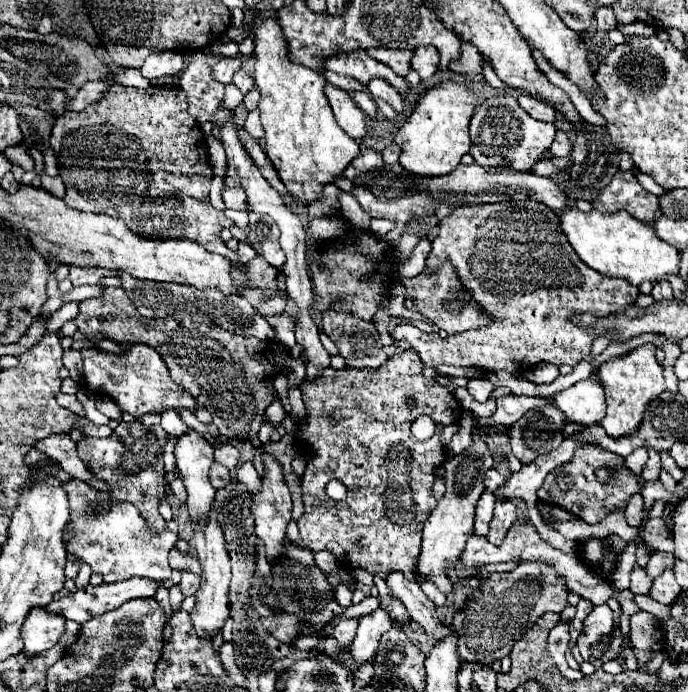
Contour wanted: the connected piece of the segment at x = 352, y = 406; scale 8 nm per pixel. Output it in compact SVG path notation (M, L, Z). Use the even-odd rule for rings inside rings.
M410 348L410 350L404 350L402 354L390 356L388 362L386 362L384 366L380 366L380 368L360 368L360 370L356 370L356 368L342 368L342 370L326 368L326 370L322 370L322 374L320 374L314 382L304 380L302 386L300 386L300 388L302 388L302 394L304 394L306 410L308 410L308 426L306 426L306 428L300 426L296 438L298 438L298 442L302 442L300 446L310 446L310 448L314 448L314 456L308 460L306 472L304 472L304 476L302 476L304 514L302 514L300 520L298 520L302 544L308 546L308 548L314 550L314 552L318 552L318 550L330 550L330 552L334 552L334 556L342 562L342 566L350 566L350 568L358 568L358 566L360 566L360 568L366 568L368 572L380 574L382 578L386 578L386 574L392 572L392 570L400 570L402 574L406 574L406 578L416 578L416 576L414 576L414 568L416 568L416 560L418 560L418 554L420 554L422 528L424 528L426 518L432 514L432 510L434 510L436 504L438 504L436 498L434 498L434 494L432 494L434 474L436 474L436 470L446 462L446 448L444 448L444 444L442 444L442 440L440 440L440 434L442 434L444 426L448 426L448 424L452 424L452 422L458 422L460 416L462 416L462 406L458 404L458 400L454 398L454 394L452 394L446 386L442 386L442 384L438 384L438 382L434 382L434 380L428 380L428 378L422 374L422 368L424 368L424 364L420 362L420 356L416 354L416 350ZM408 400L412 400L414 404L410 406ZM422 414L428 414L428 416L436 422L436 426L438 426L436 436L430 438L430 440L426 440L426 442L416 440L416 438L412 436L412 432L410 432L410 424L412 424L418 416L422 416ZM334 478L340 480L340 482L346 486L346 490L348 490L348 496L346 496L344 502L334 502L334 500L330 500L330 498L326 496L326 492L324 492L324 486L326 486L330 480L334 480ZM356 540L362 540L362 548L356 546Z

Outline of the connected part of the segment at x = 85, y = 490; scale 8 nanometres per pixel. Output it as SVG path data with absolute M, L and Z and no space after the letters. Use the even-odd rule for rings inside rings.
M82 480L66 482L66 492L70 498L70 520L74 522L74 534L66 542L66 550L80 556L90 568L104 576L104 582L126 580L130 576L144 576L156 582L170 578L172 568L168 566L168 552L178 540L176 534L164 530L160 534L148 534L144 520L138 510L130 504L114 506L112 510L94 512L90 508L92 500L98 500L98 492Z

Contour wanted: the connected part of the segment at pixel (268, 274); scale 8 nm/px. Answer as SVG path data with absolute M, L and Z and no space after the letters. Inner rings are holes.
M256 256L256 258L246 266L246 270L248 270L248 274L250 274L252 286L264 288L264 292L266 292L268 298L276 296L276 292L278 292L278 290L276 290L276 272L274 272L274 268L272 268L266 260L262 260L260 256Z

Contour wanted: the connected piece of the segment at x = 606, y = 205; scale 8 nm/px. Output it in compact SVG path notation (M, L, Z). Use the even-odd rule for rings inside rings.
M618 170L612 182L602 190L602 194L592 202L592 206L600 212L618 212L626 210L634 218L642 222L652 222L654 212L658 210L658 202L654 194L648 194L632 172Z

